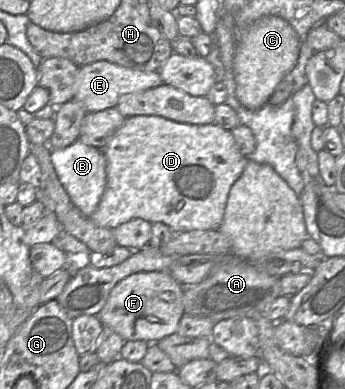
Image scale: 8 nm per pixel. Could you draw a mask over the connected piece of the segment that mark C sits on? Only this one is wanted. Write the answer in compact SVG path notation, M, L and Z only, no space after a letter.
M264 16L246 27L235 24L234 34L236 96L244 107L255 110L268 103L278 83L296 65L301 39L289 22L279 16Z

